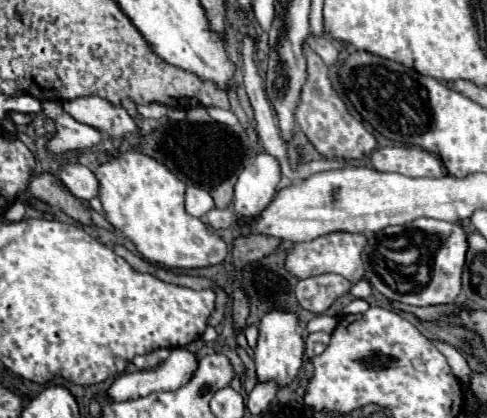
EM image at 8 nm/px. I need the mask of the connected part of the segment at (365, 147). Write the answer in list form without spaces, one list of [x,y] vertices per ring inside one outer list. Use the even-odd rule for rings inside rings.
[[[304,44],[306,60],[308,60],[308,80],[304,84],[304,90],[300,94],[300,106],[296,110],[296,122],[300,130],[306,134],[310,144],[320,152],[324,158],[342,158],[342,160],[360,160],[368,156],[376,148],[374,136],[370,136],[360,122],[356,122],[344,102],[338,98],[338,94],[332,90],[330,78],[328,78],[328,66],[322,62],[322,58]]]

